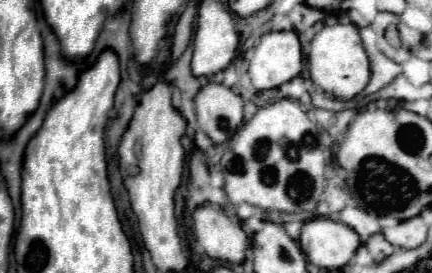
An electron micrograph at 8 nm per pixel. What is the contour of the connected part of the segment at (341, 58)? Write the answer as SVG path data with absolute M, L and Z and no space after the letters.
M337 22L333 26L323 26L311 42L311 56L307 56L307 62L309 62L313 84L319 86L323 92L341 100L349 100L357 96L367 86L371 76L369 60L361 44L359 30L351 22L345 22L345 24Z

